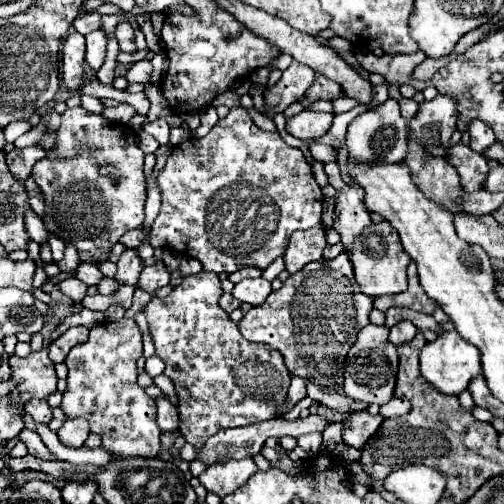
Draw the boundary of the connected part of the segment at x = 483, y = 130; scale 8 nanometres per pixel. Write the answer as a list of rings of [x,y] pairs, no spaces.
[[[472,120],[468,124],[468,134],[470,134],[470,148],[476,152],[484,152],[488,146],[492,146],[492,142],[496,142],[494,132],[488,124],[484,124],[482,120]]]

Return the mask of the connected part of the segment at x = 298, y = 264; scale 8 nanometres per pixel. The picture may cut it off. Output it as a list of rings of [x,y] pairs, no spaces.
[[[314,226],[312,230],[300,230],[290,236],[290,244],[284,252],[286,270],[290,274],[298,272],[304,264],[322,260],[322,250],[326,246],[324,226]]]

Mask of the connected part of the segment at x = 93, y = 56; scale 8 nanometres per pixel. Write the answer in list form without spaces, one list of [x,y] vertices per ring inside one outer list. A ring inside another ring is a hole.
[[[102,30],[91,32],[85,36],[86,40],[86,62],[94,70],[98,70],[106,56],[107,39]]]

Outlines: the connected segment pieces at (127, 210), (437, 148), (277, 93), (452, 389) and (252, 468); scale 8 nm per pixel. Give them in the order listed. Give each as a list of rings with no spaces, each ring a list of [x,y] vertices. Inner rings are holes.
[[[68,108],[56,132],[56,146],[32,170],[38,188],[44,192],[46,228],[66,242],[72,242],[82,262],[104,262],[124,232],[142,226],[146,200],[142,168],[144,152],[120,126],[84,108]],[[104,162],[118,166],[116,180],[98,172]]]
[[[438,94],[434,100],[420,104],[414,120],[410,120],[410,130],[432,150],[432,154],[446,156],[448,140],[456,130],[458,122],[458,100],[448,94]]]
[[[292,62],[288,70],[284,70],[282,78],[276,86],[264,92],[264,108],[266,116],[272,116],[276,112],[284,112],[290,104],[298,102],[306,90],[314,84],[316,72],[310,66],[304,66],[300,62]]]
[[[450,330],[424,346],[424,350],[420,352],[420,374],[440,394],[460,396],[468,388],[470,380],[482,374],[480,358],[482,354],[476,346],[468,344],[460,334],[456,334],[456,330]]]
[[[244,458],[244,460],[230,460],[224,464],[208,466],[206,472],[202,472],[198,476],[198,480],[208,492],[212,492],[220,498],[226,498],[228,494],[242,488],[248,482],[248,478],[256,472],[258,472],[258,468],[256,468],[254,460]]]

